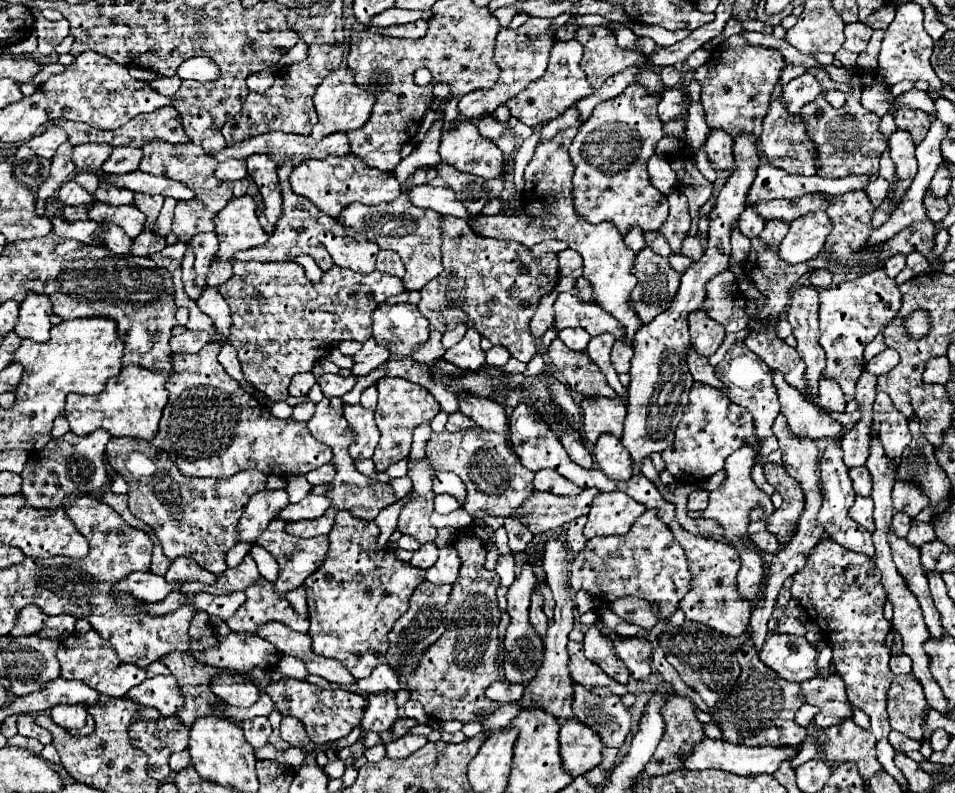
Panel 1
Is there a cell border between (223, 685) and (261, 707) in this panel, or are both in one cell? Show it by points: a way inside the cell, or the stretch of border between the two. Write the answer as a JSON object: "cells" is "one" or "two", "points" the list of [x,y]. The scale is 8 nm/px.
{"cells":"two","points":[[228,706],[240,708],[251,707],[251,705],[254,705],[255,703],[257,703],[257,701],[259,701],[259,697],[261,697],[263,692]]}

